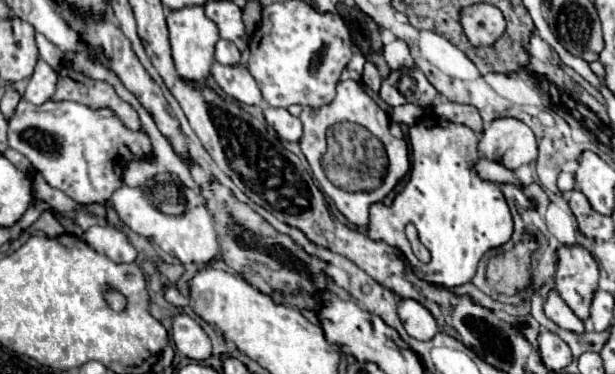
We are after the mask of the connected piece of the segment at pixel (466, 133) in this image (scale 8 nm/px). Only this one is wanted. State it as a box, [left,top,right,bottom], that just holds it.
[368,113,512,289]

